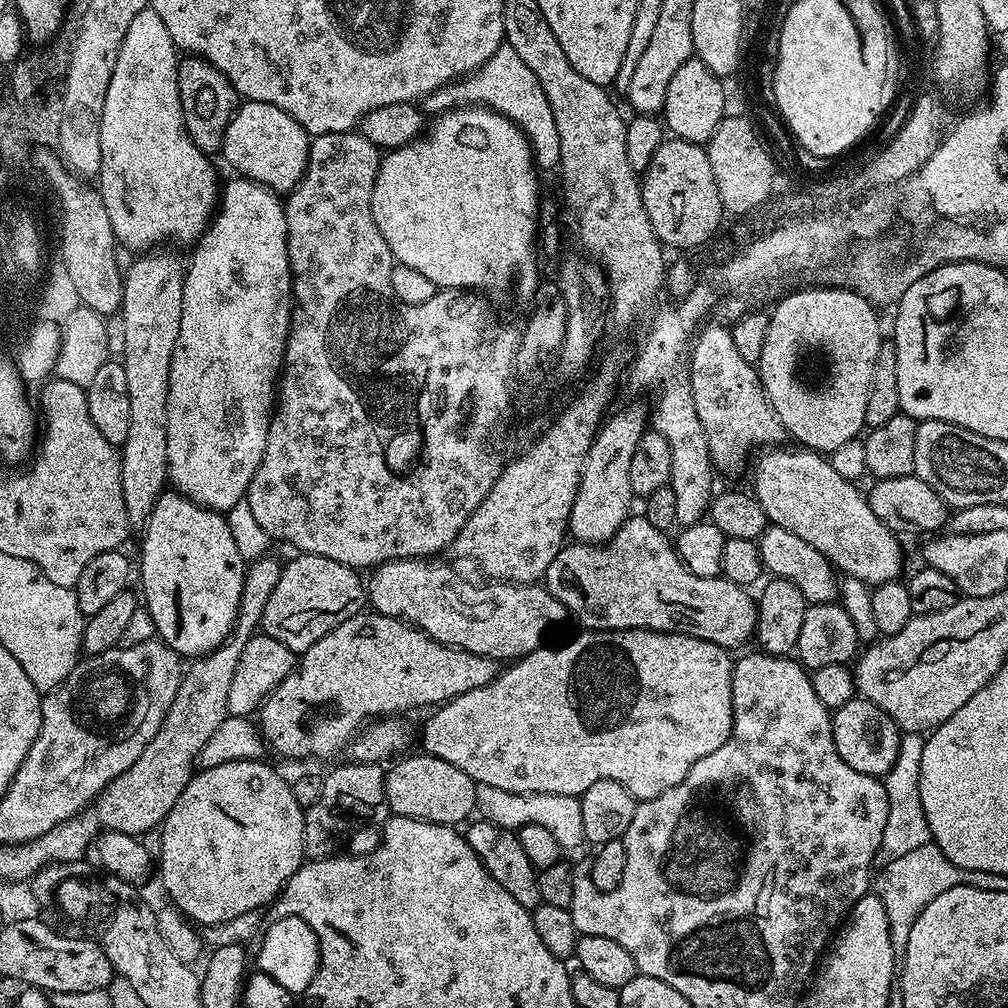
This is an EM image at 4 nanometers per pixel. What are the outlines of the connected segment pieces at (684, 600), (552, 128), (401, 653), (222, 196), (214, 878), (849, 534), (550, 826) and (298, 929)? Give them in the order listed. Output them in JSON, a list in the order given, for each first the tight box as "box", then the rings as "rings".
[{"box":[543,514,756,650],"rings":[[[642,514],[629,515],[607,544],[565,543],[554,562],[550,562],[543,583],[548,592],[562,602],[569,617],[575,620],[576,616],[581,624],[579,627],[584,630],[680,632],[683,636],[702,638],[729,650],[742,647],[747,640],[751,641],[756,630],[756,600],[748,597],[749,589],[725,580],[723,575],[698,578],[698,574],[689,572],[680,560],[669,533],[658,530],[658,526],[650,526]]]},{"box":[420,42,560,169],"rings":[[[506,42],[486,61],[477,72],[444,84],[420,101],[421,111],[428,116],[437,116],[457,108],[481,106],[502,113],[519,126],[532,146],[533,159],[541,168],[555,169],[560,163],[558,126],[555,125],[550,102],[539,85],[538,78],[528,69],[526,62]]]},{"box":[258,610,502,760],"rings":[[[361,610],[358,614],[354,614],[354,618],[350,618],[346,622],[342,622],[337,626],[334,630],[330,630],[330,634],[326,634],[322,638],[318,638],[318,642],[314,642],[314,646],[310,646],[305,652],[299,657],[298,663],[295,668],[293,668],[292,672],[290,673],[285,680],[283,680],[280,685],[277,686],[271,694],[268,695],[268,699],[264,701],[263,704],[260,705],[258,709],[258,717],[260,716],[260,720],[258,719],[258,731],[261,736],[264,737],[267,747],[269,749],[272,748],[274,751],[277,752],[280,756],[285,756],[286,759],[292,760],[308,760],[311,756],[332,756],[335,752],[340,752],[349,747],[352,741],[356,739],[358,733],[367,725],[369,722],[377,719],[377,718],[392,718],[395,717],[397,714],[404,714],[400,712],[408,712],[411,708],[428,708],[431,709],[433,706],[439,706],[441,704],[445,704],[446,701],[452,700],[458,694],[466,694],[466,690],[478,690],[478,686],[486,686],[490,682],[494,682],[496,677],[500,675],[502,671],[501,665],[497,663],[497,661],[491,660],[490,658],[486,658],[485,656],[479,656],[478,654],[470,654],[466,650],[462,650],[461,648],[452,648],[449,644],[440,644],[434,638],[430,638],[424,632],[420,631],[419,628],[405,622],[403,619],[394,617],[394,616],[385,616],[383,612],[378,612],[375,610]]]},{"box":[166,178,292,514],"rings":[[[232,178],[228,185],[223,185],[222,191],[218,196],[218,207],[213,215],[212,222],[208,229],[204,231],[203,236],[200,237],[198,243],[195,245],[196,257],[193,258],[192,264],[187,265],[184,274],[184,289],[182,290],[182,322],[178,330],[178,342],[174,346],[174,354],[170,362],[170,382],[168,383],[168,405],[166,406],[166,458],[168,459],[168,479],[171,487],[179,492],[181,496],[187,500],[193,500],[195,504],[200,504],[203,508],[208,508],[211,512],[219,512],[227,514],[235,504],[241,503],[248,495],[248,487],[254,478],[254,474],[258,470],[258,466],[262,462],[262,454],[266,454],[266,438],[270,430],[270,422],[272,421],[272,414],[274,405],[278,399],[278,381],[284,366],[284,347],[288,341],[288,327],[292,321],[292,271],[290,270],[290,262],[288,261],[288,235],[286,234],[286,214],[284,213],[285,201],[281,199],[277,193],[272,189],[262,186],[253,180],[246,180],[243,178]]]},{"box":[158,759,306,926],"rings":[[[263,759],[239,760],[238,762],[222,762],[222,766],[214,766],[197,771],[193,775],[192,781],[182,790],[178,802],[170,810],[170,814],[164,819],[162,827],[159,829],[160,835],[160,856],[158,852],[158,876],[164,883],[164,888],[168,891],[171,903],[196,926],[211,926],[230,922],[232,918],[237,918],[246,911],[263,909],[264,904],[271,905],[279,897],[283,887],[288,883],[288,879],[300,869],[300,865],[305,863],[306,853],[304,851],[304,813],[305,809],[298,806],[298,802],[292,793],[292,785],[286,779],[283,780],[270,765],[264,764]]]},{"box":[751,446,900,586],"rings":[[[774,446],[761,451],[752,474],[751,491],[768,516],[769,525],[790,530],[790,534],[798,534],[798,538],[810,542],[814,550],[821,552],[833,568],[869,586],[900,580],[900,544],[896,541],[899,539],[882,522],[878,522],[878,518],[874,518],[874,510],[870,510],[867,495],[863,491],[859,492],[853,481],[844,480],[842,474],[837,474],[832,463],[821,453],[788,447]]]},{"box":[476,784,586,849],"rings":[[[482,784],[476,790],[476,806],[479,815],[492,824],[513,830],[537,824],[543,826],[545,830],[550,830],[550,834],[554,834],[554,838],[558,838],[561,849],[585,847],[586,841],[582,830],[582,806],[575,796],[542,794],[541,792],[531,792],[523,796],[517,792],[498,790],[494,786]]]},{"box":[259,906,325,995],"rings":[[[276,906],[267,913],[264,936],[259,960],[265,964],[263,971],[272,976],[279,985],[293,995],[301,995],[309,984],[316,984],[318,977],[325,972],[324,968],[324,940],[316,932],[314,921],[307,920],[302,910],[294,907]]]}]

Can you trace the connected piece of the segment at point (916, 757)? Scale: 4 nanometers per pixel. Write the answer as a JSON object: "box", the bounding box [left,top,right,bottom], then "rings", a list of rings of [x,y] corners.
{"box":[875,733,932,866],"rings":[[[903,733],[898,746],[898,758],[894,758],[894,766],[890,766],[888,773],[882,777],[888,809],[886,810],[886,830],[882,830],[882,838],[876,848],[875,863],[877,865],[883,866],[894,862],[894,858],[902,858],[902,854],[910,854],[910,850],[918,850],[918,846],[926,846],[932,839],[926,814],[922,810],[920,793],[924,741],[925,737],[921,733]]]}

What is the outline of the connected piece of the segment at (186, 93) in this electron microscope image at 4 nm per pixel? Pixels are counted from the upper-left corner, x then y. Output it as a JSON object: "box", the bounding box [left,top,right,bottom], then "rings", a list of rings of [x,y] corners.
{"box":[178,54,238,154],"rings":[[[191,54],[179,61],[178,94],[182,102],[182,114],[186,122],[186,130],[198,146],[198,150],[216,154],[224,147],[226,126],[230,126],[232,115],[238,107],[238,97],[230,78],[222,74],[222,70],[214,67],[210,61]]]}

